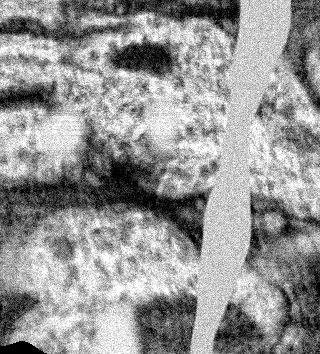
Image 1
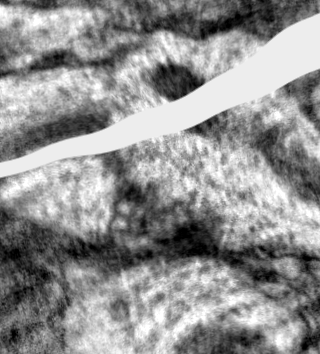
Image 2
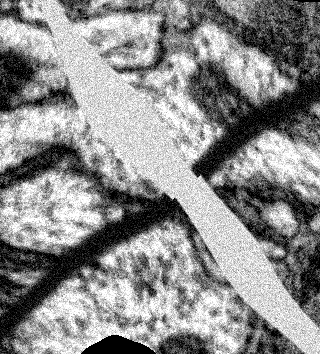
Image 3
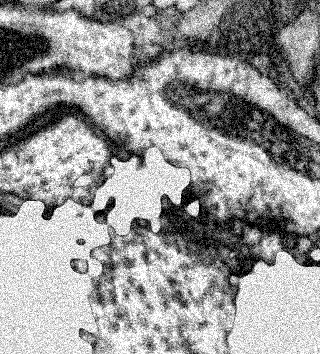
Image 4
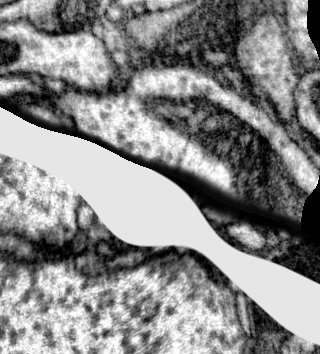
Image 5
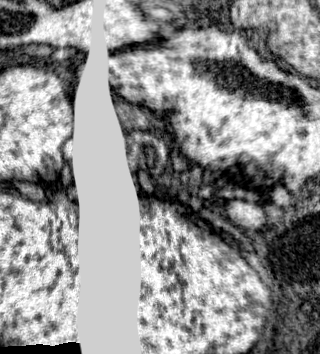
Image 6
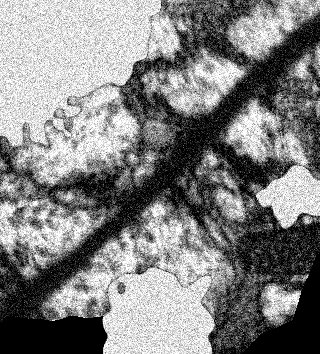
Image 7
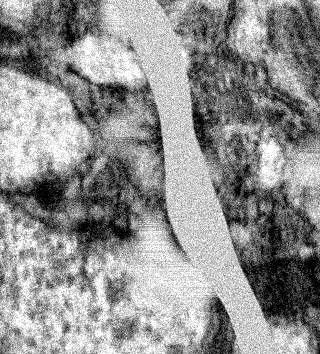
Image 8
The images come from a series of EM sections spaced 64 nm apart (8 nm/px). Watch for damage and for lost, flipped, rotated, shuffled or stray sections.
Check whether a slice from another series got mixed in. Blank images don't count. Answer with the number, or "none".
none

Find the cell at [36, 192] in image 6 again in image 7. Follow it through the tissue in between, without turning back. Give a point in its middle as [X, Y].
[71, 196]

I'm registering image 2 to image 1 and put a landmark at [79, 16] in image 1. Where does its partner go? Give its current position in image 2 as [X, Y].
[103, 36]

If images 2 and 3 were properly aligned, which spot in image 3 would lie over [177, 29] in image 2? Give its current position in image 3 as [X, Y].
[221, 21]

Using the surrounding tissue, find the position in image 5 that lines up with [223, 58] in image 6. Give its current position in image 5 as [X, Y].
[192, 103]

